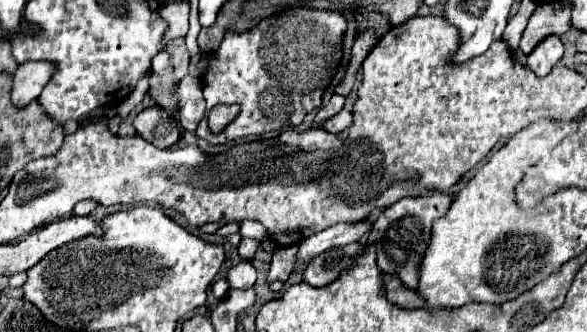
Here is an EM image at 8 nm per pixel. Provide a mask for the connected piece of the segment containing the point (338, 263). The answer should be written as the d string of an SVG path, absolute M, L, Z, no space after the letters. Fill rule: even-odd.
M352 242L318 254L308 262L304 270L304 282L308 282L314 288L328 286L330 282L334 282L334 278L340 278L356 264L356 258L362 256L362 250L364 250L362 242Z

